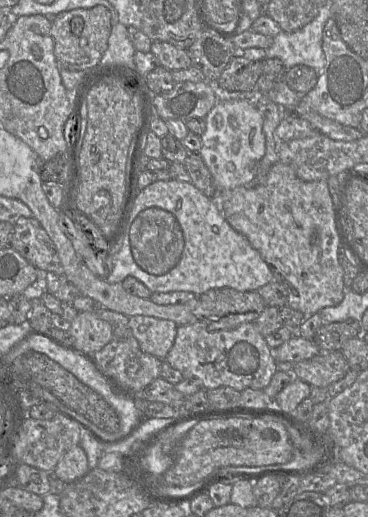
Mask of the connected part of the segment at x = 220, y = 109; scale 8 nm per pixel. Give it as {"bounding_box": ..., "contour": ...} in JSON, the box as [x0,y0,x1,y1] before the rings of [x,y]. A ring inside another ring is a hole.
{"bounding_box":[198,94,266,192],"contour":[[[221,94],[216,105],[206,115],[206,129],[200,136],[202,147],[198,153],[209,169],[218,192],[253,183],[266,151],[263,121],[262,112],[252,100],[228,98]],[[216,115],[222,117],[221,128],[216,127]]]}

